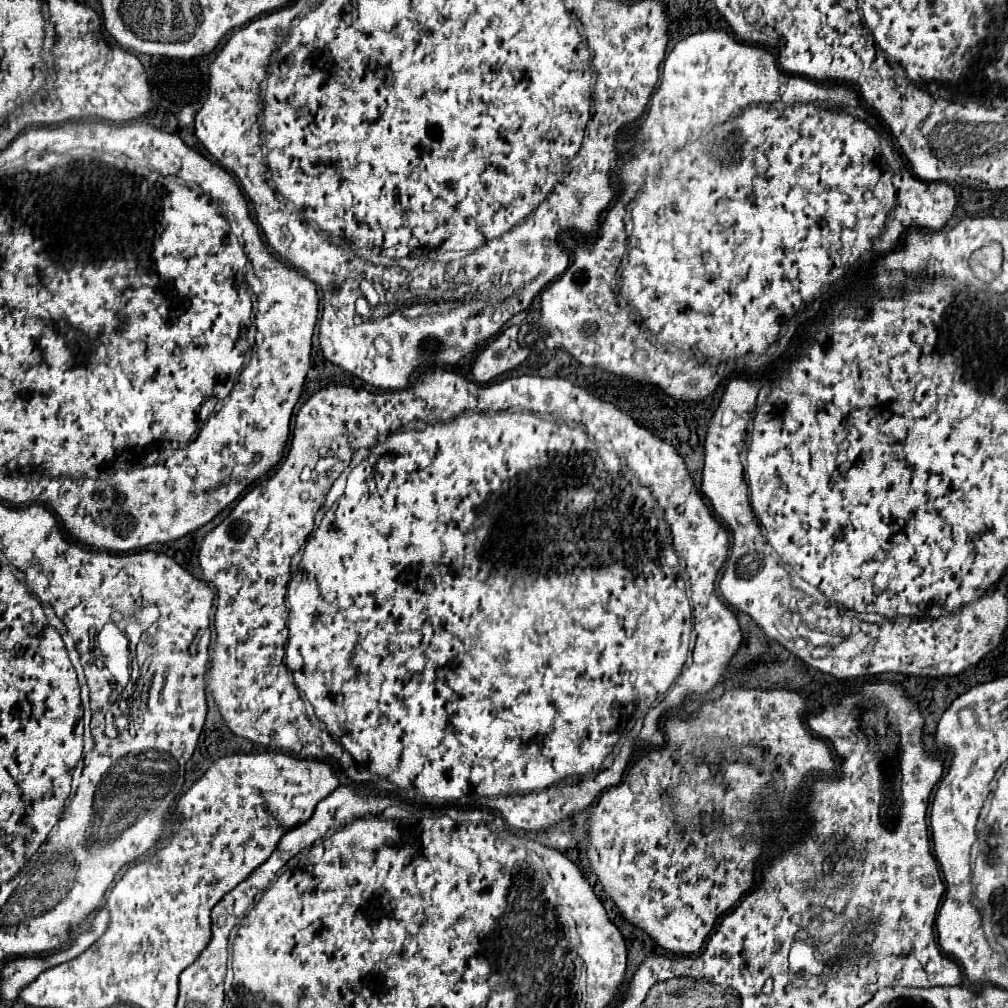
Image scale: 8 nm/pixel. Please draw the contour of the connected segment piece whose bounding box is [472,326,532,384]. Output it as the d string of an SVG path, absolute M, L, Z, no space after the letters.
M510 326L494 342L476 352L476 362L472 364L475 382L487 384L498 374L516 368L530 356L530 346L520 346L516 334L518 326Z

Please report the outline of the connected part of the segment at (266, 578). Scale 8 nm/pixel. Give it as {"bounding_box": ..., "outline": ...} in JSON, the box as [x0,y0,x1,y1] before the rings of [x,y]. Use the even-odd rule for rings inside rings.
{"bounding_box":[198,368,742,830],"outline":[[[436,368],[436,370],[430,370],[430,372],[426,372],[426,374],[422,374],[422,378],[420,378],[420,380],[418,380],[418,382],[416,382],[416,384],[414,384],[414,386],[410,386],[410,388],[408,388],[408,390],[400,390],[400,392],[384,392],[384,394],[374,394],[374,392],[368,392],[368,390],[354,390],[354,388],[344,388],[344,386],[332,386],[332,384],[330,384],[330,386],[328,386],[328,392],[326,392],[326,388],[324,388],[324,390],[320,390],[320,392],[316,392],[316,394],[314,394],[314,396],[312,396],[312,398],[308,398],[308,400],[306,400],[306,402],[304,402],[304,404],[302,404],[302,408],[300,408],[300,410],[298,410],[298,414],[296,414],[296,422],[294,422],[294,432],[292,432],[292,442],[290,442],[290,450],[288,450],[288,456],[286,456],[286,458],[284,458],[284,460],[282,460],[282,462],[280,462],[280,464],[278,464],[278,468],[276,468],[276,472],[272,472],[272,474],[270,474],[270,476],[268,476],[268,478],[266,478],[266,480],[262,480],[262,482],[258,482],[258,484],[256,484],[256,486],[252,486],[252,488],[250,488],[250,490],[248,490],[248,492],[246,492],[246,496],[244,496],[244,498],[242,498],[242,500],[240,500],[240,502],[238,502],[238,504],[236,504],[236,506],[234,506],[234,510],[232,510],[232,512],[230,512],[230,516],[228,516],[228,518],[226,518],[226,520],[224,520],[224,522],[222,522],[222,524],[218,524],[218,526],[216,526],[216,528],[214,528],[214,530],[212,530],[212,532],[210,532],[210,534],[208,534],[208,536],[206,536],[206,538],[204,538],[204,542],[202,542],[202,546],[200,546],[200,552],[198,552],[198,560],[200,560],[200,566],[202,566],[202,572],[204,572],[204,580],[206,580],[206,582],[212,582],[212,584],[214,584],[214,586],[216,586],[216,588],[218,588],[218,602],[216,602],[216,616],[214,616],[214,626],[216,626],[216,646],[214,646],[214,652],[212,652],[212,666],[210,666],[210,672],[208,672],[208,686],[210,686],[210,690],[212,690],[212,694],[214,694],[214,700],[216,700],[216,706],[218,706],[218,710],[220,710],[220,714],[222,714],[222,718],[224,718],[224,720],[226,720],[226,724],[228,724],[228,728],[230,728],[230,730],[232,730],[232,732],[234,732],[234,734],[236,734],[236,736],[242,736],[242,738],[248,738],[248,740],[250,740],[250,742],[254,742],[254,744],[262,744],[262,746],[268,746],[268,748],[274,748],[274,750],[282,750],[282,752],[290,752],[290,754],[294,754],[294,756],[298,756],[298,758],[316,758],[316,760],[322,760],[322,758],[332,758],[332,760],[336,760],[336,762],[338,762],[338,764],[340,764],[340,766],[342,766],[342,770],[344,770],[344,772],[346,772],[346,776],[348,776],[348,778],[350,778],[350,780],[354,780],[354,782],[364,782],[364,778],[362,778],[362,766],[366,766],[366,768],[368,768],[368,770],[370,770],[370,772],[374,772],[374,774],[378,774],[378,776],[382,776],[382,778],[386,778],[386,780],[390,780],[390,782],[392,782],[392,784],[396,784],[396,786],[400,786],[400,788],[408,788],[408,790],[410,790],[410,788],[412,788],[412,790],[414,790],[414,792],[418,792],[418,794],[420,794],[420,796],[424,796],[424,798],[428,798],[428,800],[450,800],[450,801],[448,801],[448,802],[440,802],[440,803],[433,803],[433,804],[431,804],[431,803],[428,803],[428,804],[430,804],[430,805],[436,805],[436,806],[437,806],[437,805],[440,805],[440,807],[443,807],[443,806],[444,806],[444,807],[452,807],[452,805],[453,805],[453,806],[460,806],[460,805],[461,805],[461,804],[462,804],[462,801],[463,801],[463,800],[464,800],[464,799],[466,799],[466,797],[467,797],[467,796],[471,796],[471,797],[475,797],[475,798],[477,798],[477,799],[480,799],[480,806],[486,806],[486,808],[494,808],[494,810],[498,810],[498,812],[500,812],[500,814],[502,814],[502,816],[504,816],[504,820],[506,820],[506,822],[508,822],[508,824],[510,824],[510,826],[512,826],[512,828],[518,828],[518,830],[540,830],[540,828],[546,828],[546,826],[550,826],[550,824],[556,824],[556,822],[558,822],[558,820],[562,820],[562,818],[566,818],[566,816],[572,816],[572,814],[574,814],[574,812],[580,812],[580,810],[584,810],[584,808],[586,808],[586,806],[590,806],[590,804],[592,804],[592,800],[594,800],[594,798],[596,798],[596,796],[598,796],[598,794],[600,794],[600,792],[604,792],[604,790],[606,790],[606,788],[610,788],[610,786],[614,786],[614,784],[618,784],[618,782],[620,782],[620,778],[622,778],[622,774],[624,774],[624,768],[626,768],[626,764],[628,764],[628,760],[630,760],[630,756],[632,756],[632,752],[634,752],[634,746],[636,746],[636,744],[638,744],[638,746],[644,746],[644,744],[652,744],[652,746],[660,746],[660,744],[662,744],[662,742],[664,742],[664,736],[662,736],[662,732],[660,732],[660,716],[662,716],[662,714],[664,714],[664,712],[666,712],[666,710],[668,710],[668,708],[678,708],[678,706],[680,706],[680,702],[682,702],[682,700],[684,700],[684,698],[686,698],[686,696],[688,696],[688,694],[706,694],[706,692],[710,692],[710,690],[712,690],[712,688],[714,688],[714,684],[716,684],[716,682],[718,682],[718,680],[720,680],[720,678],[722,678],[722,672],[724,672],[724,668],[726,668],[726,664],[728,664],[728,662],[730,662],[730,658],[732,658],[732,656],[734,656],[734,652],[736,652],[736,650],[738,650],[738,646],[740,646],[740,642],[742,642],[742,634],[740,634],[740,628],[738,628],[738,622],[736,622],[736,616],[734,616],[734,612],[732,612],[732,610],[730,610],[730,608],[728,608],[728,606],[724,606],[724,604],[722,604],[722,602],[720,602],[720,598],[718,598],[718,594],[716,594],[716,590],[714,590],[714,582],[716,582],[716,576],[718,576],[718,570],[720,570],[720,568],[722,568],[722,564],[724,564],[724,560],[726,560],[726,554],[728,554],[728,532],[726,532],[726,530],[724,530],[724,528],[722,528],[722,524],[720,524],[720,522],[718,522],[718,520],[716,520],[716,518],[714,518],[714,516],[712,516],[712,514],[710,514],[710,510],[708,510],[708,508],[706,508],[706,504],[704,504],[704,500],[702,500],[702,496],[700,496],[700,494],[698,494],[698,490],[696,490],[696,486],[694,486],[694,482],[692,482],[692,478],[690,478],[690,474],[688,474],[688,470],[686,470],[686,466],[684,466],[684,460],[682,460],[682,458],[680,458],[680,454],[678,454],[678,452],[676,452],[676,448],[674,448],[674,446],[670,446],[670,444],[666,444],[666,442],[662,442],[662,440],[660,440],[660,438],[656,438],[656,436],[654,436],[654,434],[652,434],[652,432],[648,432],[648,430],[646,430],[646,428],[642,428],[642,426],[638,426],[638,424],[636,424],[636,422],[634,422],[634,420],[632,420],[632,416],[628,416],[628,414],[626,414],[626,412],[620,412],[620,410],[618,410],[618,408],[616,408],[616,406],[614,406],[614,404],[610,404],[610,402],[604,402],[604,400],[600,400],[600,398],[596,398],[596,396],[594,396],[594,394],[590,394],[590,392],[586,392],[586,390],[584,390],[584,388],[580,388],[580,386],[574,386],[574,384],[572,384],[572,382],[568,382],[568,380],[566,380],[566,378],[552,378],[552,377],[556,377],[556,376],[541,376],[541,377],[547,377],[547,378],[540,378],[540,376],[518,376],[518,378],[512,378],[512,380],[504,380],[504,382],[500,382],[500,384],[492,384],[492,386],[481,386],[481,385],[480,385],[480,384],[476,384],[476,383],[475,383],[475,382],[468,382],[468,380],[466,380],[466,378],[462,378],[462,376],[458,376],[458,374],[454,374],[454,372],[446,372],[446,370],[442,370],[442,368]],[[354,438],[362,438],[362,446],[360,446],[360,448],[358,448],[358,450],[350,450],[350,454],[354,454],[354,456],[352,456],[352,458],[350,458],[350,464],[348,464],[348,468],[346,468],[346,470],[344,470],[344,472],[342,472],[342,474],[340,474],[340,476],[338,476],[338,478],[336,478],[336,480],[334,480],[334,476],[328,476],[328,472],[324,472],[324,474],[326,474],[326,478],[322,478],[322,474],[318,474],[318,472],[322,472],[322,446],[328,446],[328,448],[330,448],[330,446],[332,446],[332,444],[336,444],[336,442],[340,442],[340,448],[348,448],[348,442],[354,442]],[[646,486],[648,486],[648,488],[650,488],[650,490],[652,490],[652,494],[656,494],[656,502],[658,502],[658,506],[660,506],[660,510],[664,510],[664,518],[662,518],[662,514],[660,514],[660,512],[658,512],[658,508],[656,508],[656,506],[654,506],[654,496],[652,496],[652,494],[650,494],[650,490],[646,490]],[[322,508],[330,508],[330,510],[328,510],[328,512],[326,512],[326,514],[324,514],[324,518],[322,518]],[[304,540],[306,540],[306,546],[304,546],[304,554],[302,554],[302,562],[300,562],[300,564],[298,564],[298,568],[296,568],[296,572],[294,572],[294,574],[292,574],[292,580],[290,580],[290,579],[291,579],[291,569],[290,569],[290,564],[291,564],[291,562],[290,562],[290,560],[292,560],[292,557],[293,557],[293,556],[294,556],[294,554],[296,554],[296,552],[298,552],[298,550],[300,550],[300,546],[302,546],[302,544],[304,544]],[[287,586],[288,586],[288,602],[290,602],[290,618],[288,618],[288,612],[286,612],[286,603],[285,603],[285,602],[286,602],[286,593],[287,593]],[[286,664],[288,664],[288,668],[290,668],[290,670],[292,670],[292,676],[294,676],[294,682],[296,682],[296,686],[298,686],[298,690],[300,690],[300,692],[302,692],[302,694],[304,694],[304,696],[306,696],[306,700],[308,700],[308,702],[310,702],[310,704],[312,704],[312,706],[314,706],[314,712],[316,712],[316,716],[318,716],[318,718],[320,718],[320,720],[322,720],[322,722],[324,722],[324,724],[326,724],[326,730],[328,730],[328,732],[326,732],[326,730],[318,730],[318,726],[312,726],[312,724],[310,724],[310,718],[290,718],[290,706],[294,706],[294,698],[298,698],[298,694],[274,694],[274,690],[278,690],[278,686],[282,686],[282,690],[286,690],[286,670],[288,670],[288,668],[286,668]],[[669,689],[670,689],[670,692],[668,692],[668,704],[656,704],[656,706],[654,706],[654,708],[650,708],[650,707],[651,707],[651,706],[652,706],[652,702],[654,702],[654,700],[656,700],[656,698],[658,698],[658,694],[662,694],[662,692],[667,692],[667,691],[668,691],[668,690],[669,690]],[[643,715],[646,715],[646,716],[644,716],[644,724],[642,724],[642,730],[640,730],[640,734],[638,734],[638,740],[636,740],[636,744],[632,744],[632,746],[628,746],[628,748],[624,748],[624,750],[614,750],[614,746],[616,746],[616,744],[618,744],[618,740],[620,740],[620,736],[622,736],[622,722],[624,722],[624,720],[626,720],[626,718],[630,718],[630,717],[633,717],[633,718],[634,718],[634,717],[635,717],[635,718],[640,718],[640,717],[642,717],[642,716],[643,716]]]}

